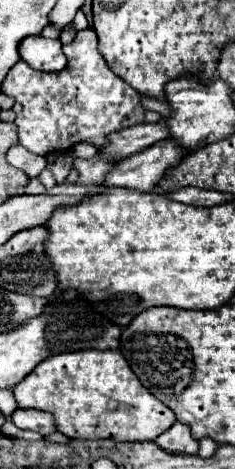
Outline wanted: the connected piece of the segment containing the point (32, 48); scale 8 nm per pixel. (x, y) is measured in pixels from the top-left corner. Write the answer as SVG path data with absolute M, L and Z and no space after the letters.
M27 36L19 46L19 54L31 68L41 72L59 72L67 66L67 58L61 52L61 40Z

